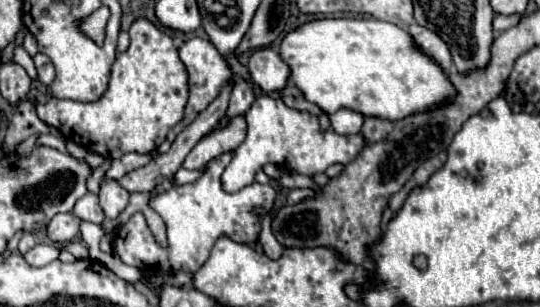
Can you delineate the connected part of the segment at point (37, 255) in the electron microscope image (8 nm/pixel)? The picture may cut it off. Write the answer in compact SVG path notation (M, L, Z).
M39 243L29 253L25 253L23 257L33 267L45 267L45 265L49 265L51 261L55 261L59 257L59 247L49 245L49 243Z

